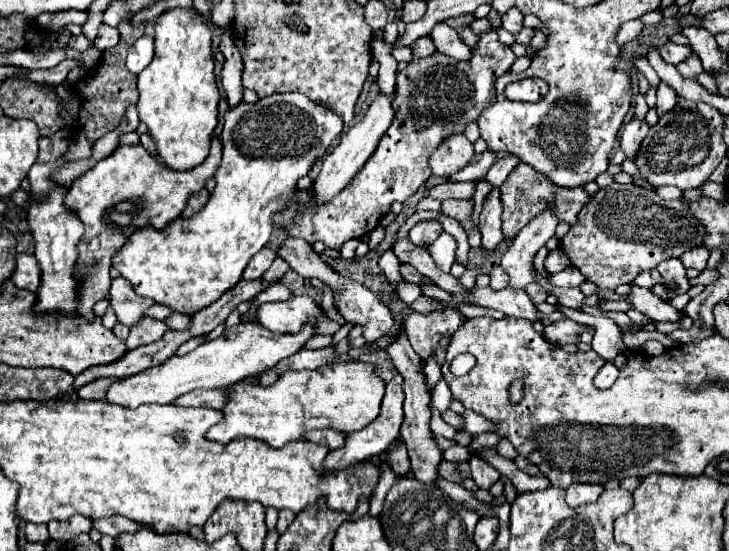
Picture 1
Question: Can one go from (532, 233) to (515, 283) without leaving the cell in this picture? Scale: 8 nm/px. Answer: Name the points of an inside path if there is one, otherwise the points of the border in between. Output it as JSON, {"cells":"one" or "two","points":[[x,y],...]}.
{"cells":"one","points":[[514,257]]}

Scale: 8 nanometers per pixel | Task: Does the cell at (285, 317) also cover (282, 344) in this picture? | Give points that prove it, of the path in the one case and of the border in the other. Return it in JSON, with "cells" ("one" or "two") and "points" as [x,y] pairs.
{"cells":"two","points":[[255,322],[274,333],[296,334],[313,319],[315,334]]}

